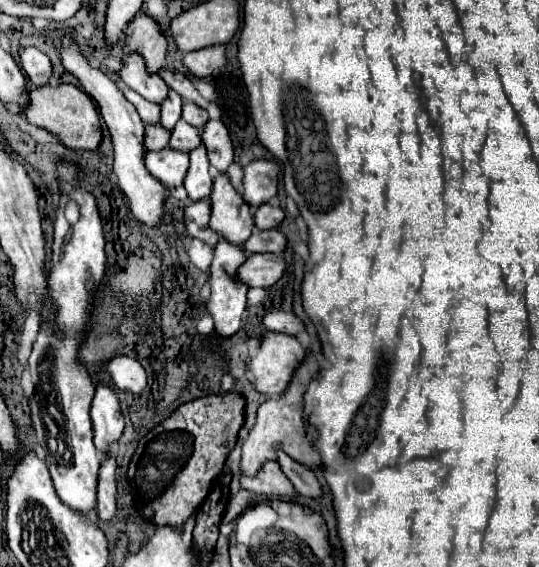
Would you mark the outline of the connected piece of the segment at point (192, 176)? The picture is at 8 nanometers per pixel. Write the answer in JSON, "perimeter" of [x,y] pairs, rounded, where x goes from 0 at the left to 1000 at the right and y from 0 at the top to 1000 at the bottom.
{"perimeter":[[[369,256],[362,266],[351,270],[354,277],[354,291],[343,312],[343,333],[354,354],[373,354],[388,347],[391,326],[395,326],[395,312],[388,305],[388,284],[384,284],[384,270],[380,259]]]}

